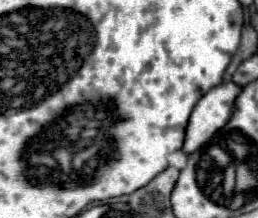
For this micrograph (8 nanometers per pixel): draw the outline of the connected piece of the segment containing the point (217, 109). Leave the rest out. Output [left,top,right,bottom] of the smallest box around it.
[182,82,242,152]

